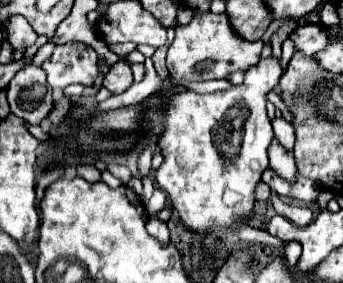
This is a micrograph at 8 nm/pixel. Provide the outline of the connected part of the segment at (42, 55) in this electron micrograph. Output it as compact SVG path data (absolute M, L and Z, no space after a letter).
M47 42L45 45L41 46L32 58L32 65L41 67L41 65L52 55L56 46L57 45L52 42Z

